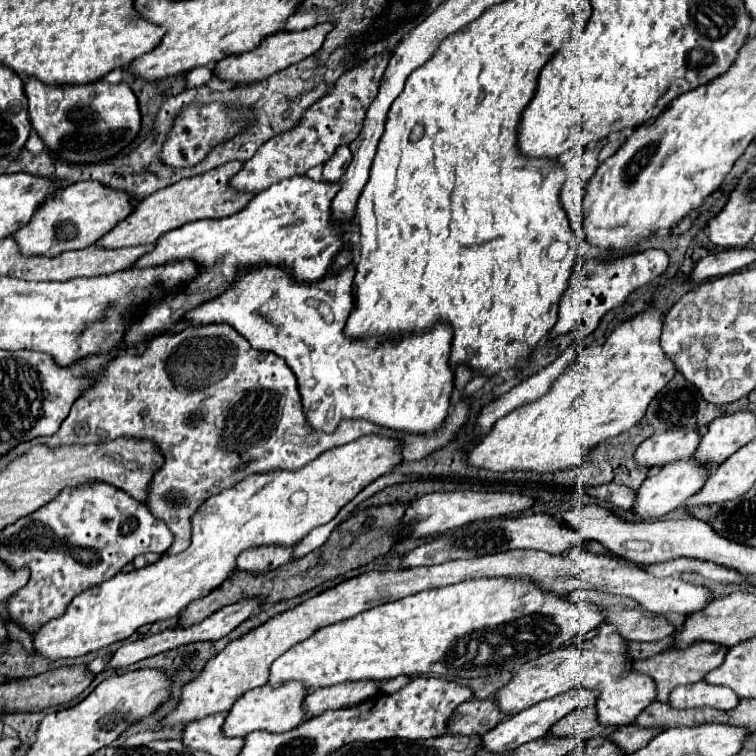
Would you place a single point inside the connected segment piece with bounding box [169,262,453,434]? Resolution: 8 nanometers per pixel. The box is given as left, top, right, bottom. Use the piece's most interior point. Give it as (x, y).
(405, 383)

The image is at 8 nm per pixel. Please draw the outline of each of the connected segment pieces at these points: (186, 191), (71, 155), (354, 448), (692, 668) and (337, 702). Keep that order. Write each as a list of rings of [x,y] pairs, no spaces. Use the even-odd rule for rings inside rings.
[[[239,160],[227,162],[205,174],[197,174],[193,178],[185,178],[163,190],[157,190],[155,194],[141,200],[137,204],[135,212],[129,218],[125,218],[123,222],[119,222],[119,226],[115,230],[111,230],[107,236],[103,236],[97,244],[103,248],[153,244],[153,242],[157,242],[157,238],[161,238],[163,234],[167,234],[175,228],[181,228],[183,224],[189,224],[195,220],[205,220],[205,218],[225,218],[225,216],[237,214],[253,198],[251,192],[237,192],[229,186],[229,180],[241,170],[241,166],[243,166],[243,162],[239,162]]]
[[[27,78],[25,96],[29,100],[31,126],[57,158],[71,164],[101,162],[119,154],[137,138],[141,128],[137,98],[125,82],[47,86],[37,78]],[[51,102],[57,102],[55,114],[47,114]]]
[[[367,434],[367,436],[357,438],[355,442],[323,452],[321,456],[317,456],[315,460],[311,460],[299,470],[273,470],[273,472],[251,474],[249,478],[243,478],[235,486],[203,502],[201,510],[197,510],[193,518],[193,542],[185,552],[173,554],[173,556],[161,556],[155,564],[145,566],[141,570],[119,572],[115,578],[99,586],[91,586],[85,592],[77,594],[59,618],[45,622],[37,632],[31,634],[35,654],[51,662],[59,658],[77,658],[87,652],[93,652],[113,642],[129,638],[143,624],[153,624],[157,620],[177,616],[193,600],[207,596],[209,590],[215,590],[215,586],[221,586],[229,578],[229,574],[237,568],[235,558],[239,556],[239,552],[255,548],[255,546],[271,546],[271,544],[295,546],[313,528],[333,520],[337,512],[347,502],[351,502],[367,484],[391,472],[399,462],[401,462],[401,444],[397,440],[379,436],[379,434]]]
[[[699,640],[699,642],[693,642],[691,646],[687,648],[667,648],[651,658],[645,658],[645,660],[637,660],[633,662],[633,670],[639,670],[643,674],[651,674],[657,682],[657,690],[659,690],[659,700],[661,702],[667,702],[669,700],[669,694],[673,688],[681,686],[681,684],[693,684],[693,682],[699,682],[703,680],[711,670],[715,670],[717,666],[723,664],[725,656],[727,656],[727,646],[721,646],[721,644],[715,644],[715,642],[705,642],[705,640]]]
[[[367,680],[367,682],[343,682],[343,684],[319,688],[305,698],[307,716],[319,716],[327,710],[359,704],[359,702],[379,694],[381,684],[383,682]]]

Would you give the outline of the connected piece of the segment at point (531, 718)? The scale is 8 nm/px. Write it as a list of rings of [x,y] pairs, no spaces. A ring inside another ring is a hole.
[[[575,688],[575,690],[567,690],[565,694],[559,694],[555,698],[549,698],[549,700],[543,700],[523,712],[517,712],[513,716],[507,716],[499,726],[495,726],[491,732],[487,732],[483,736],[483,752],[503,752],[503,750],[515,750],[517,746],[521,744],[527,744],[531,740],[537,740],[537,738],[543,738],[551,726],[555,722],[559,722],[565,714],[573,712],[573,710],[579,710],[579,708],[587,708],[587,706],[593,706],[597,704],[597,698],[599,698],[599,692],[597,690],[585,690],[585,688]]]

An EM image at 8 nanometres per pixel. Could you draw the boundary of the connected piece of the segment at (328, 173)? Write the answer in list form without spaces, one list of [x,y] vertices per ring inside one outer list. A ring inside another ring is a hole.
[[[339,146],[339,150],[335,150],[335,154],[331,156],[331,160],[327,160],[323,164],[323,178],[329,182],[339,182],[347,170],[351,162],[351,150],[349,146]]]

